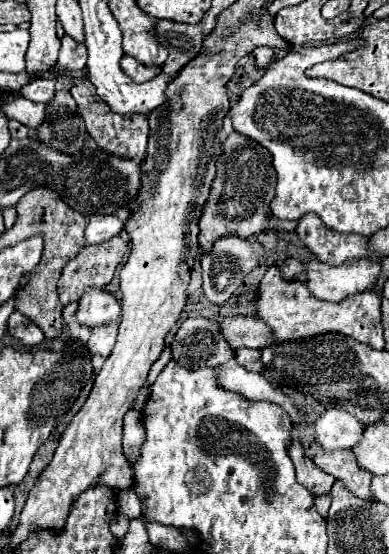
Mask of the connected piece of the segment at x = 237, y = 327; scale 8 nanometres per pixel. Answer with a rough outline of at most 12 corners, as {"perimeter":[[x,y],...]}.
{"perimeter":[[224,316],[220,330],[232,350],[272,346],[256,316]]}

